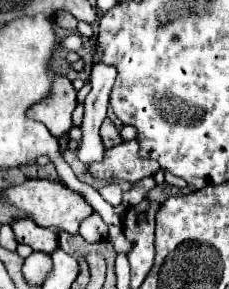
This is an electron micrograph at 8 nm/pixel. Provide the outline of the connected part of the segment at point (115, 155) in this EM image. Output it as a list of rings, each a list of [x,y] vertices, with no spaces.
[[[137,140],[123,142],[105,150],[105,158],[89,166],[93,178],[123,178],[127,182],[139,182],[145,176],[151,176],[159,170],[155,160],[139,158],[139,144]]]

